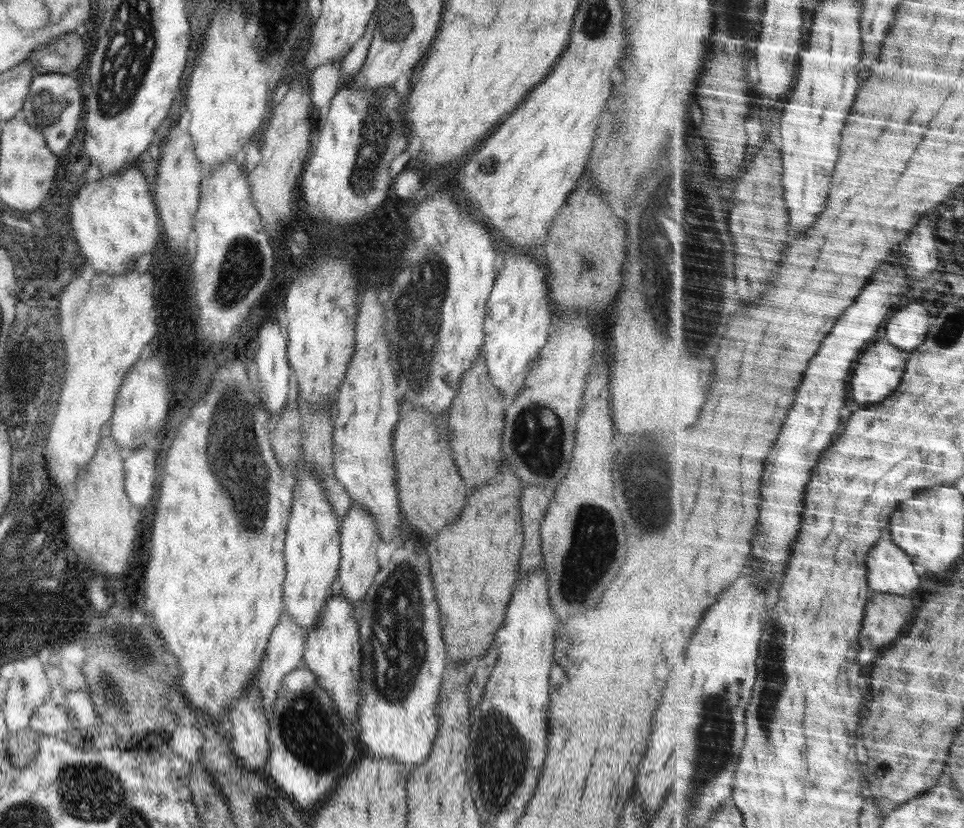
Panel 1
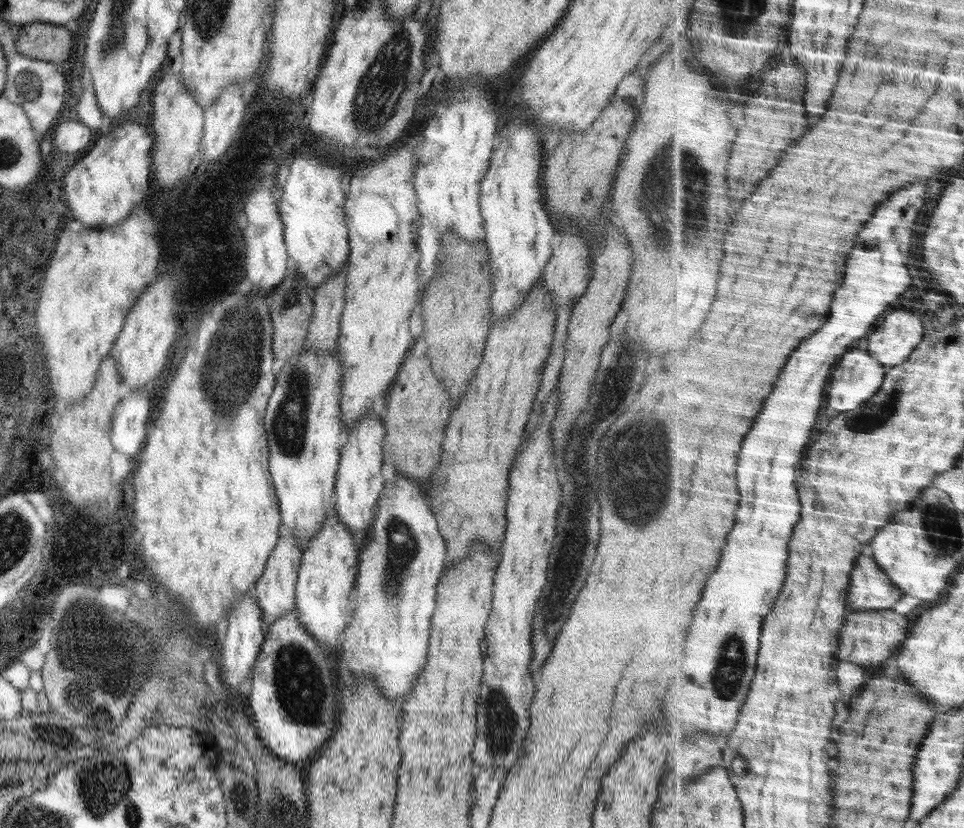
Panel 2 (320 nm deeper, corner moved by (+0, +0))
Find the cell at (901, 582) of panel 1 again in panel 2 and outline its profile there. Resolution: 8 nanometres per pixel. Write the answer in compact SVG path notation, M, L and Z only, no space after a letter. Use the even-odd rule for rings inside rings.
M860 558L850 586L849 614L893 609L904 596L893 578L882 572L874 558Z

